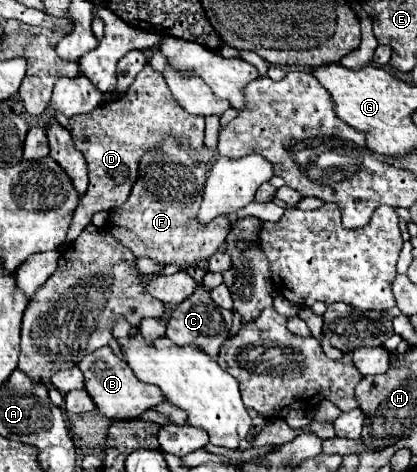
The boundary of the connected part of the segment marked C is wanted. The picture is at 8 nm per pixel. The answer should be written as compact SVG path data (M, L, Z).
M199 286L193 296L189 296L187 300L183 300L181 304L175 306L169 322L167 322L167 332L165 336L177 344L177 346L187 346L187 344L193 344L197 346L199 350L203 350L205 354L209 356L217 356L221 344L227 340L229 336L229 330L231 330L231 320L233 320L233 312L231 310L225 310L225 308L217 308L217 304L213 304L209 292Z

